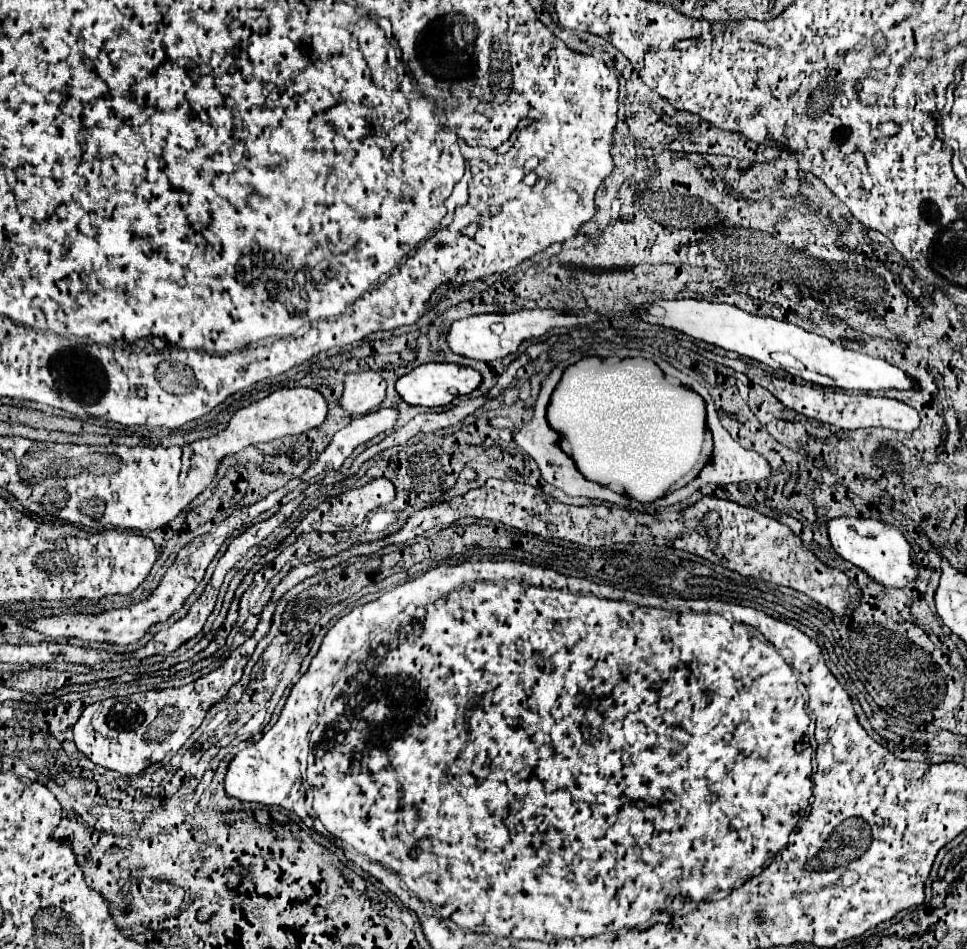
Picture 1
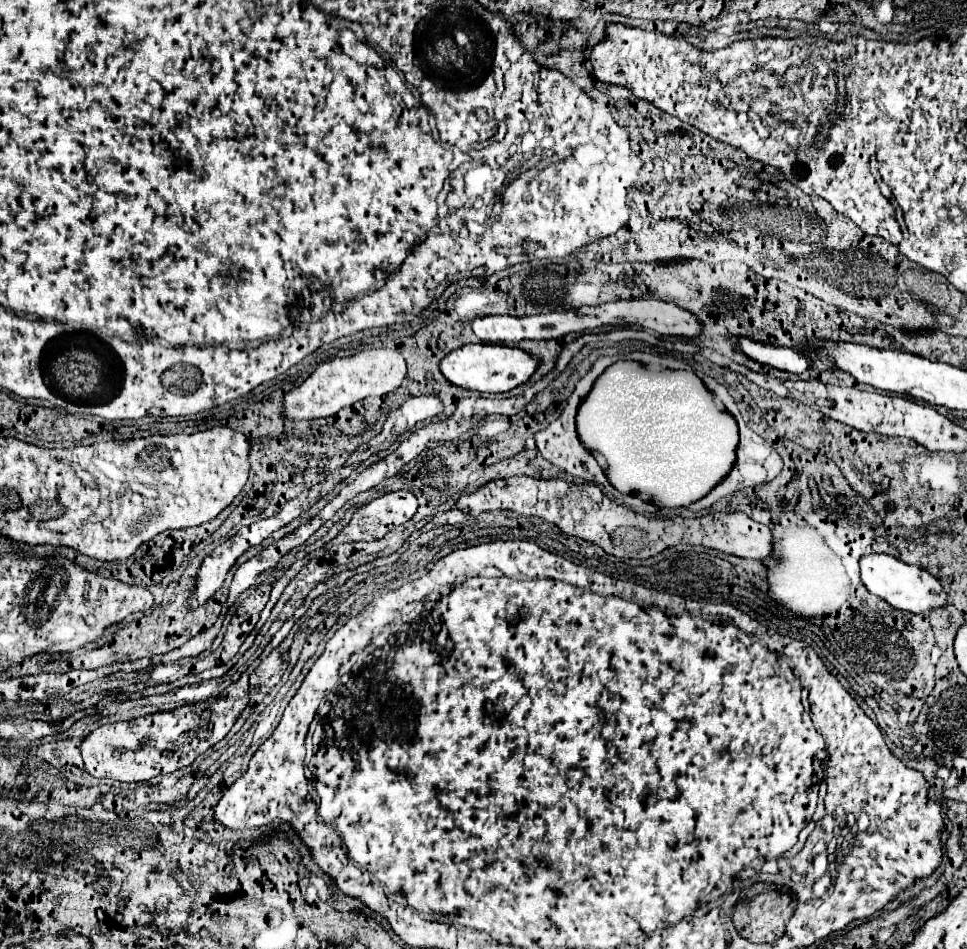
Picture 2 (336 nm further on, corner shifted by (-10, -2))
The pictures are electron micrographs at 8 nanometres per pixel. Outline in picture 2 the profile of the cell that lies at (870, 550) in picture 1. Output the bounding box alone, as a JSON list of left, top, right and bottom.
[861,554,947,614]

